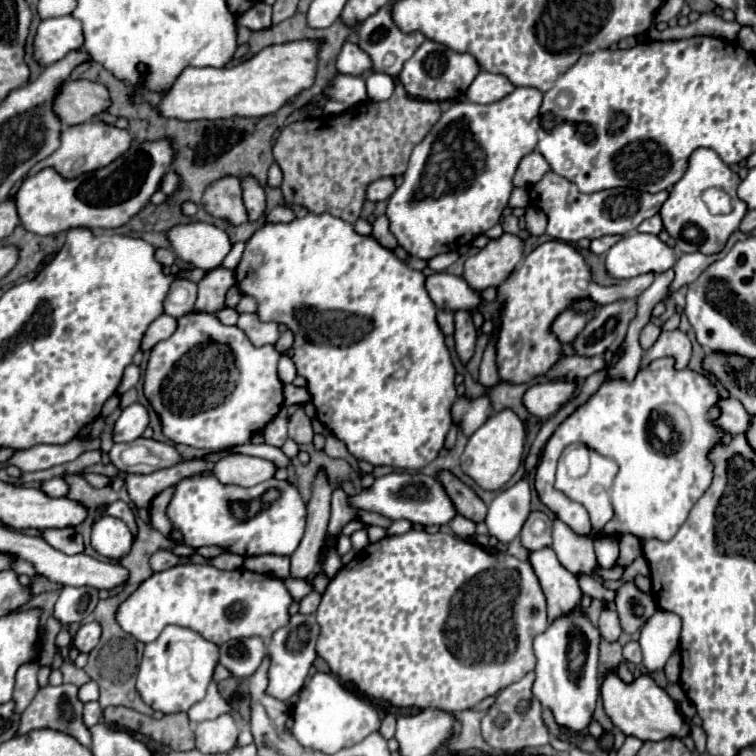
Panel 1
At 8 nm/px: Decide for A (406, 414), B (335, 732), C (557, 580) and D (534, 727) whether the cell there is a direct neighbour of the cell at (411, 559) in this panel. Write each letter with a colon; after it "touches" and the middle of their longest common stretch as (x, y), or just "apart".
A: apart
B: touches (338, 678)
C: touches (541, 589)
D: touches (514, 683)

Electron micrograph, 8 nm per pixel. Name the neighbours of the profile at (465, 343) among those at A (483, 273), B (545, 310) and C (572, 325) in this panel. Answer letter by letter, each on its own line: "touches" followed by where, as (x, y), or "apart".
A: apart
B: apart
C: apart

